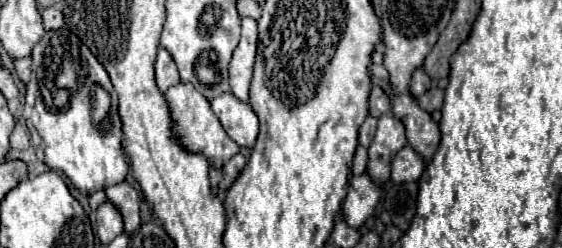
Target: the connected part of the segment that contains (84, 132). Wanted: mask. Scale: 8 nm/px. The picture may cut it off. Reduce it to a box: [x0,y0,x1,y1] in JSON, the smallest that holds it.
[25,31,129,193]

